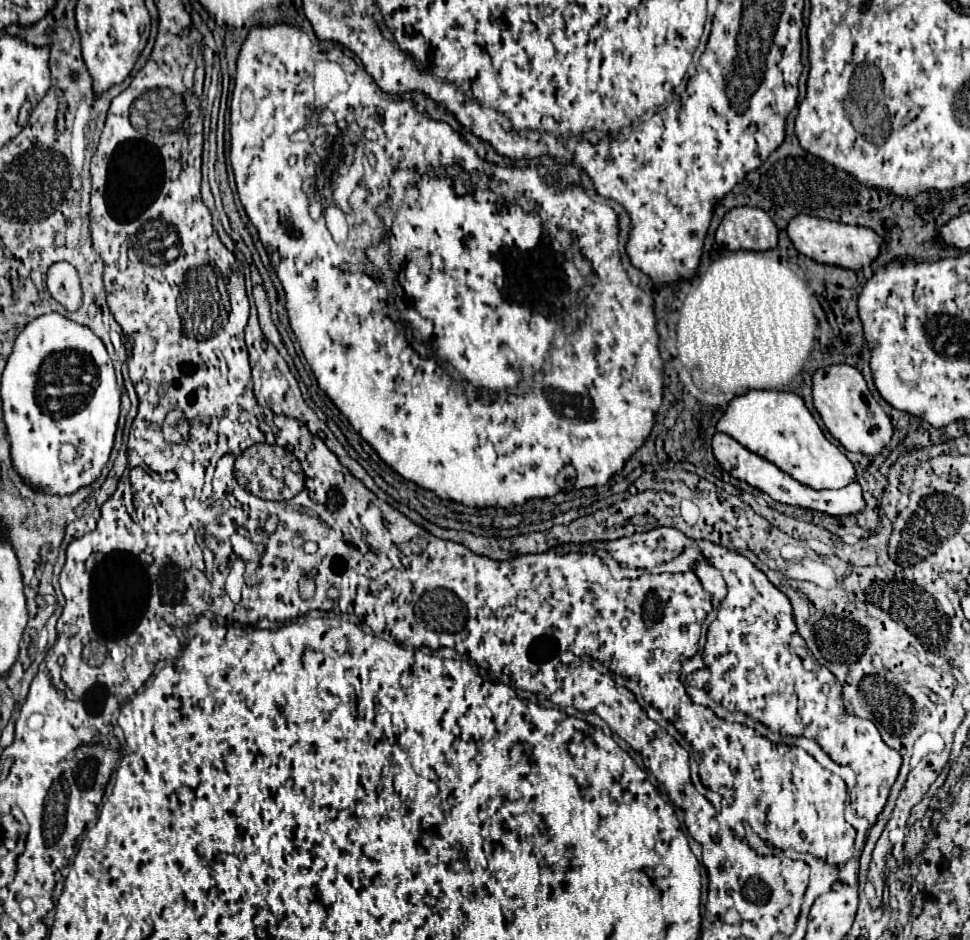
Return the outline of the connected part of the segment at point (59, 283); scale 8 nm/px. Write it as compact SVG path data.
M57 262L47 272L49 294L67 310L75 312L81 306L81 286L77 270L67 262Z

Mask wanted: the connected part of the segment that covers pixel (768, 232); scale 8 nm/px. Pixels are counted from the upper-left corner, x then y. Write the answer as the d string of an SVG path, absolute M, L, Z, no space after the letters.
M733 208L717 228L717 244L729 250L771 250L777 246L777 228L765 210Z

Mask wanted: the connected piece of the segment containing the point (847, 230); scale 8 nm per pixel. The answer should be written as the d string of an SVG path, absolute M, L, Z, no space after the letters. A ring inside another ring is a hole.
M799 214L799 216L791 218L791 222L787 224L787 234L789 234L793 246L801 254L813 258L815 262L835 264L835 266L843 266L843 268L851 268L851 270L869 266L875 260L875 256L879 254L881 244L883 244L883 240L873 230L867 230L863 226L847 226L841 222L823 220L823 218L815 218L809 214Z

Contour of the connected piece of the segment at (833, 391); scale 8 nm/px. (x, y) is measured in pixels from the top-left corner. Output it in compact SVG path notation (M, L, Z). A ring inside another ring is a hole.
M849 364L821 368L813 376L813 400L827 430L849 450L861 454L881 454L893 436L889 416L883 412L879 402L871 396L865 378L859 370Z

